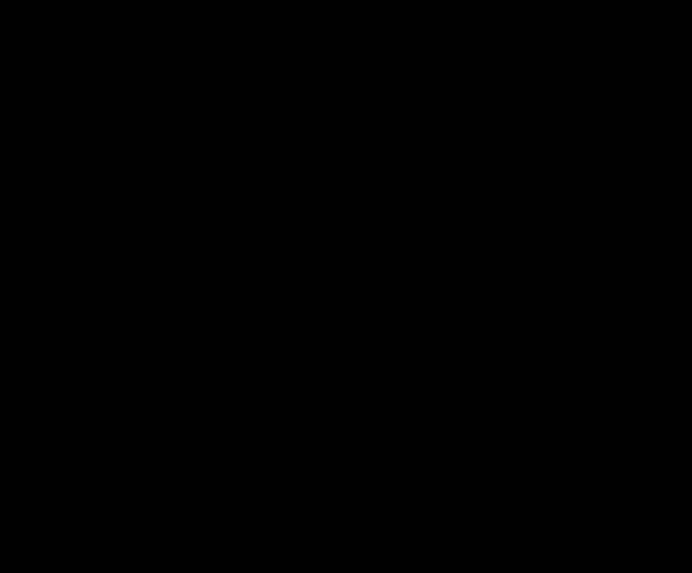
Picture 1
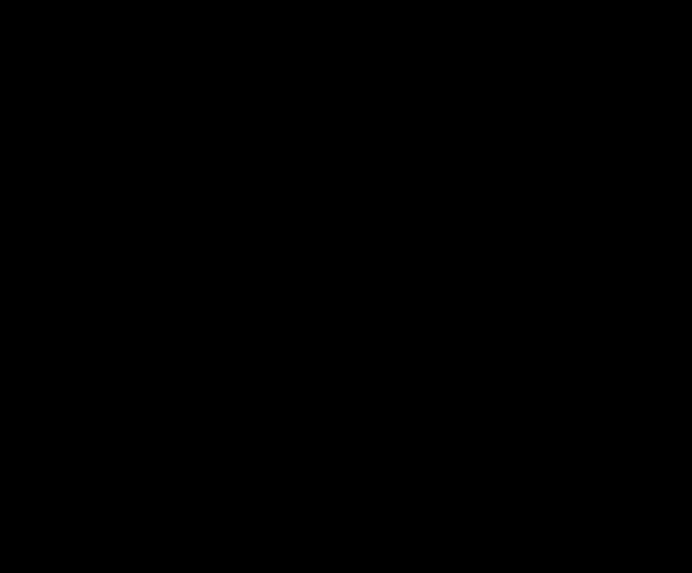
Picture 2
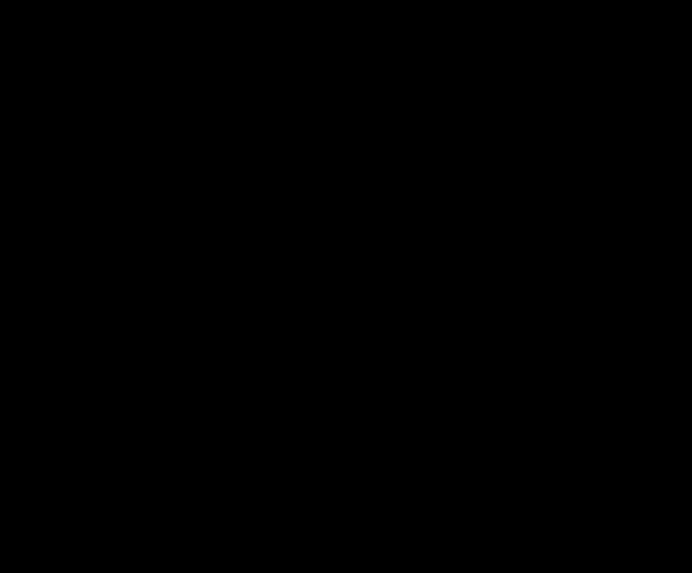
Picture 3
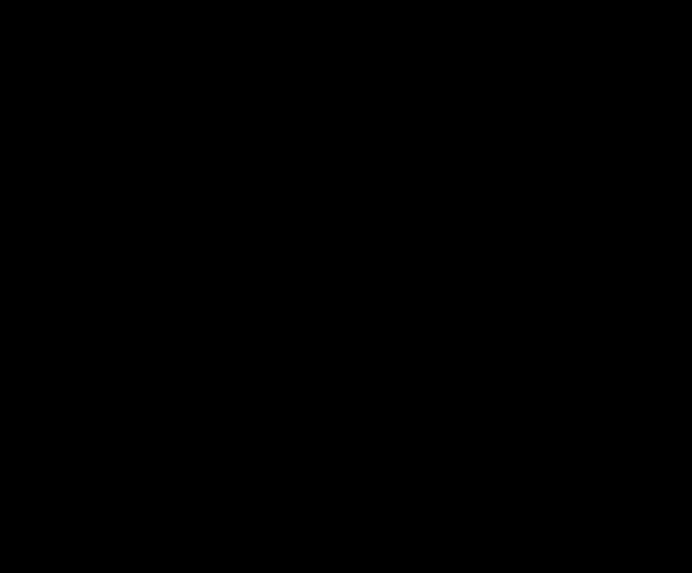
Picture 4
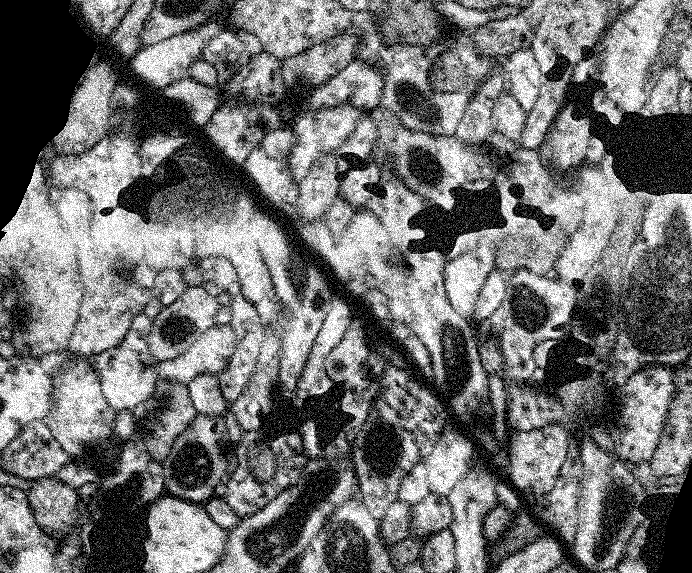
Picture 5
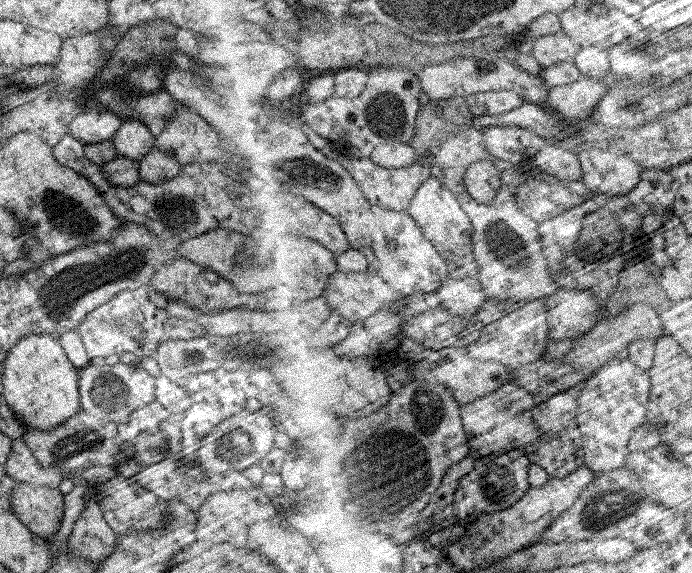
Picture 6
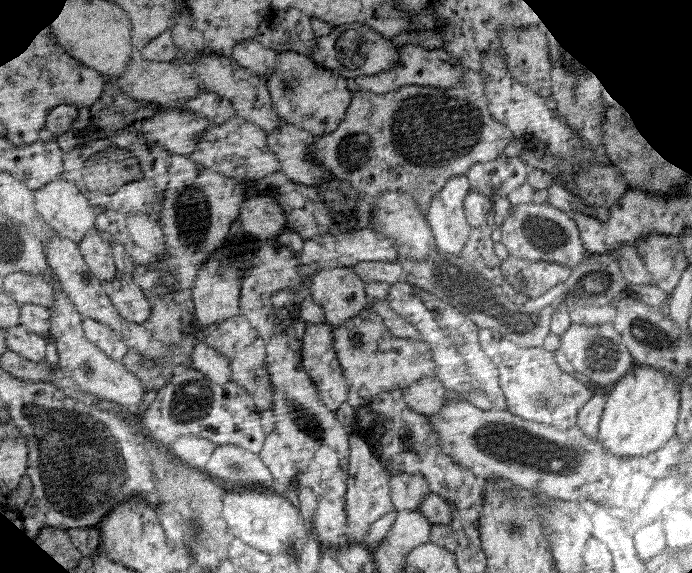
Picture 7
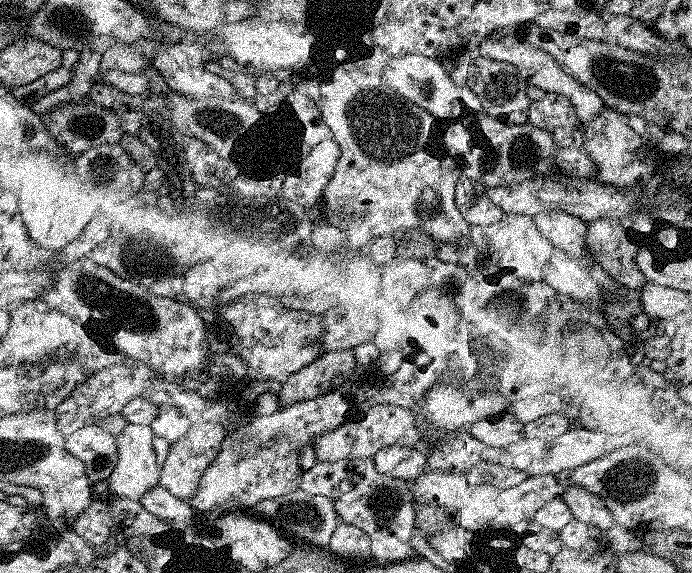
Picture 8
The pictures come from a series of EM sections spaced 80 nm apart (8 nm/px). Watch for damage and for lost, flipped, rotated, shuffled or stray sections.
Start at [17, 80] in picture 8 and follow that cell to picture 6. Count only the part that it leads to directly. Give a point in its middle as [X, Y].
[39, 508]

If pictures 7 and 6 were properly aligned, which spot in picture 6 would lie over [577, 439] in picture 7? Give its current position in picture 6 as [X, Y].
[68, 312]

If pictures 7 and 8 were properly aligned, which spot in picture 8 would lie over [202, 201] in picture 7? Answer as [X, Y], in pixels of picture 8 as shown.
[497, 304]

